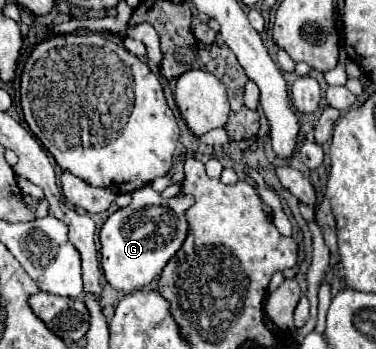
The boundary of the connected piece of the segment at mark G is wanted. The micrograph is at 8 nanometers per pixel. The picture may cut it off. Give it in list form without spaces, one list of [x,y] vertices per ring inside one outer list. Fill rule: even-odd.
[[[151,185],[133,191],[133,201],[127,207],[117,209],[101,227],[101,267],[107,283],[117,291],[127,291],[127,293],[147,287],[163,271],[163,267],[169,263],[169,259],[179,251],[181,243],[185,241],[189,231],[185,211],[191,205],[193,205],[193,195],[177,195],[165,199],[155,189],[151,189]]]

